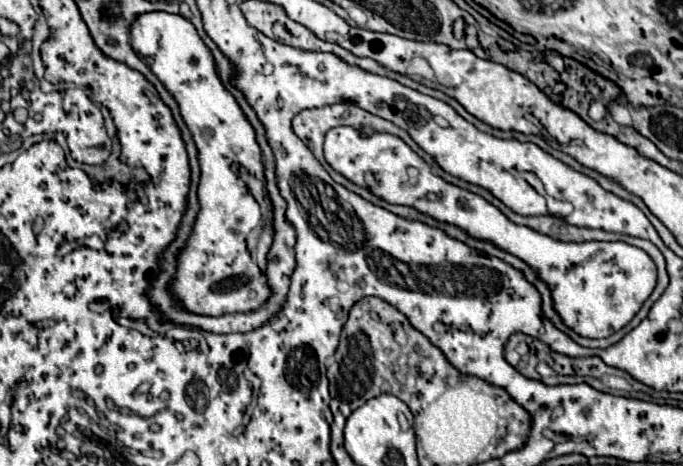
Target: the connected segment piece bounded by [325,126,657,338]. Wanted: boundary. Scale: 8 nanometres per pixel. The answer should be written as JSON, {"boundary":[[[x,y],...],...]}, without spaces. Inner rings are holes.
{"boundary":[[[351,126],[331,128],[325,134],[325,160],[345,178],[369,188],[375,196],[391,204],[413,206],[423,214],[455,224],[473,238],[489,240],[501,250],[525,260],[551,286],[555,310],[563,322],[581,336],[607,338],[621,330],[639,312],[657,284],[655,262],[641,248],[629,246],[625,242],[561,242],[527,226],[513,224],[485,198],[431,174],[427,162],[393,134],[377,132],[371,138],[363,138]],[[409,166],[419,170],[417,184],[413,186],[405,186],[409,178]]]}

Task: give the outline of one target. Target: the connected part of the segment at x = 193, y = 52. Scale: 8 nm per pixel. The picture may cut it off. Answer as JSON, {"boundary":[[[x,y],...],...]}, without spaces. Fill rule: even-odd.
{"boundary":[[[145,12],[137,16],[137,20],[131,24],[129,34],[133,50],[145,60],[145,64],[149,64],[151,72],[161,80],[161,84],[165,84],[167,92],[177,100],[181,118],[187,124],[199,150],[199,166],[201,166],[201,180],[197,188],[199,212],[195,216],[185,246],[177,254],[177,276],[171,280],[169,292],[177,300],[177,304],[181,304],[181,308],[203,316],[223,316],[231,312],[255,310],[271,296],[265,278],[265,264],[267,252],[273,242],[273,232],[269,230],[269,226],[263,226],[261,206],[257,200],[253,200],[247,184],[237,176],[237,172],[247,170],[258,180],[264,177],[261,150],[259,144],[255,142],[253,128],[243,116],[243,110],[237,106],[235,98],[223,88],[221,80],[217,78],[213,56],[189,20],[169,12]],[[253,230],[259,230],[259,240],[255,244],[249,244]]]}

